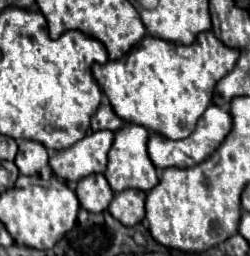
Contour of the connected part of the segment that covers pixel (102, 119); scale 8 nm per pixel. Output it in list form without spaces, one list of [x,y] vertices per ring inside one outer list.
[[[108,102],[100,104],[98,112],[94,114],[94,120],[98,124],[98,130],[112,130],[112,132],[116,132],[122,126],[122,120],[118,116],[114,116],[114,110],[110,108]]]

